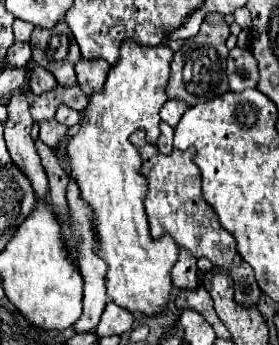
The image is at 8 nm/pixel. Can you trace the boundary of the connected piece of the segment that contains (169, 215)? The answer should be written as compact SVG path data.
M138 130L136 134L132 134L130 142L138 148L142 156L140 172L148 180L148 194L146 194L144 206L146 206L146 216L150 224L152 224L152 218L158 218L162 232L170 234L180 248L186 248L196 258L208 258L214 266L226 266L234 280L234 300L242 306L256 306L262 292L254 280L254 272L250 264L246 264L240 256L236 256L234 236L220 226L216 212L202 198L200 170L192 162L194 148L188 148L188 150L174 148L172 154L164 156L154 144L146 142L144 130Z

